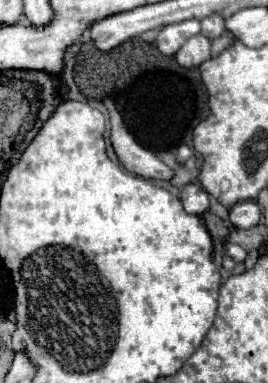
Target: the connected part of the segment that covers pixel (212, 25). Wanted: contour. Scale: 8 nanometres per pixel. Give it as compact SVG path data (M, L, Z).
M207 17L201 23L201 31L210 40L220 37L226 31L224 19L222 17Z

